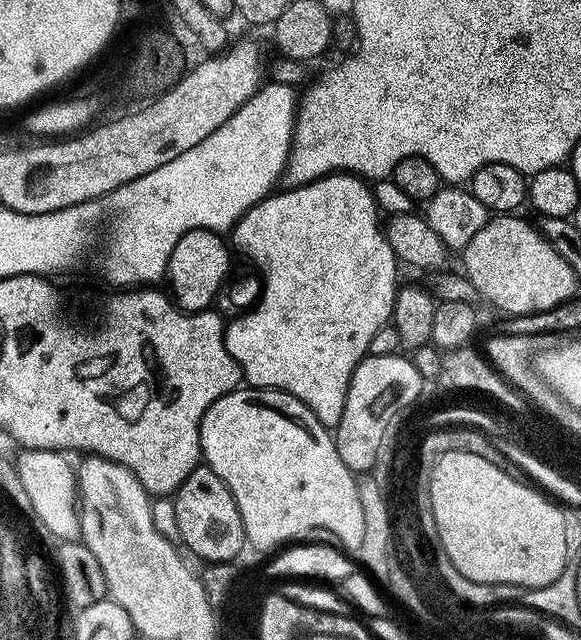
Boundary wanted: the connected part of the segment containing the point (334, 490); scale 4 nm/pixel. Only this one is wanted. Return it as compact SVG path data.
M242 387L236 393L227 394L226 397L213 404L211 411L207 411L207 415L201 421L201 449L209 449L209 453L221 453L221 457L217 457L217 469L221 469L221 473L225 473L225 469L229 469L229 477L237 477L237 481L253 481L253 485L257 485L257 493L249 493L249 497L253 497L253 513L249 513L249 524L246 525L246 535L250 542L258 541L263 548L273 549L276 545L284 546L286 543L304 542L306 539L312 538L309 537L312 533L330 533L334 537L332 540L334 542L342 541L342 543L337 543L344 546L350 554L360 554L367 524L364 522L363 506L357 490L357 477L349 470L347 463L343 463L337 450L334 434L326 429L324 423L306 405L299 399L295 399L295 395L282 393L279 389L255 389L252 387Z

